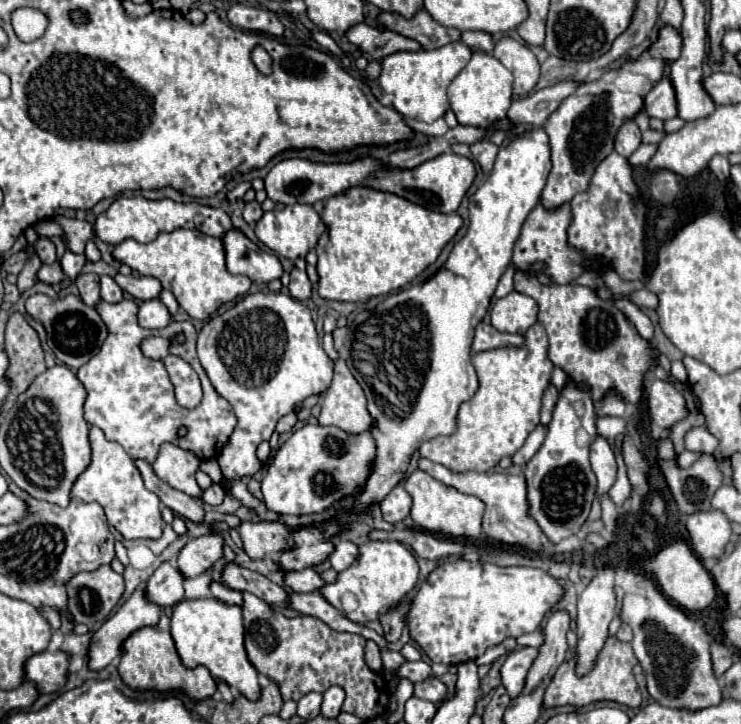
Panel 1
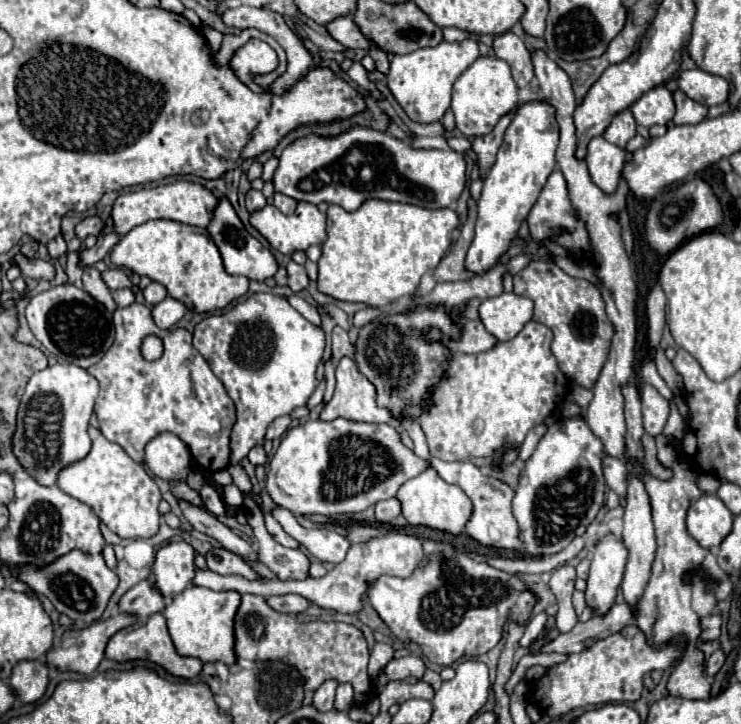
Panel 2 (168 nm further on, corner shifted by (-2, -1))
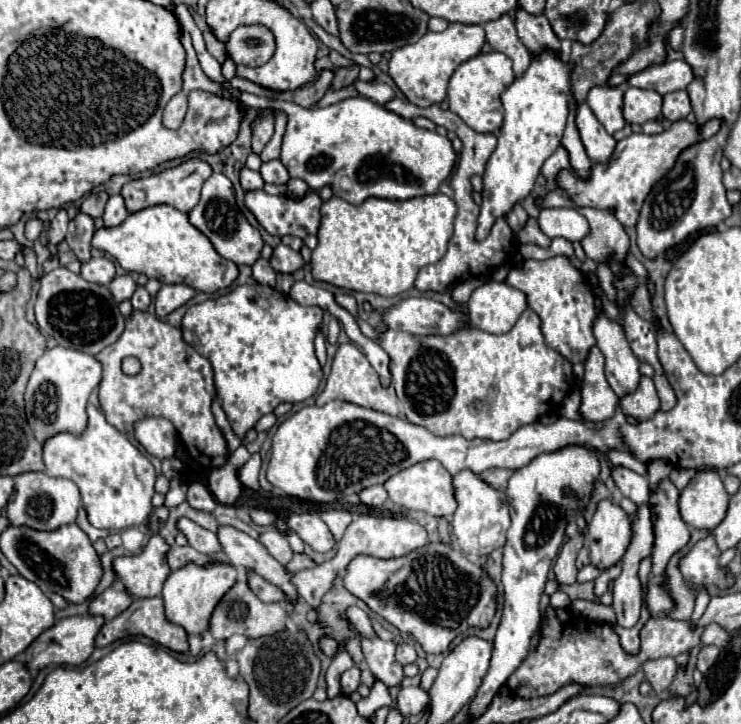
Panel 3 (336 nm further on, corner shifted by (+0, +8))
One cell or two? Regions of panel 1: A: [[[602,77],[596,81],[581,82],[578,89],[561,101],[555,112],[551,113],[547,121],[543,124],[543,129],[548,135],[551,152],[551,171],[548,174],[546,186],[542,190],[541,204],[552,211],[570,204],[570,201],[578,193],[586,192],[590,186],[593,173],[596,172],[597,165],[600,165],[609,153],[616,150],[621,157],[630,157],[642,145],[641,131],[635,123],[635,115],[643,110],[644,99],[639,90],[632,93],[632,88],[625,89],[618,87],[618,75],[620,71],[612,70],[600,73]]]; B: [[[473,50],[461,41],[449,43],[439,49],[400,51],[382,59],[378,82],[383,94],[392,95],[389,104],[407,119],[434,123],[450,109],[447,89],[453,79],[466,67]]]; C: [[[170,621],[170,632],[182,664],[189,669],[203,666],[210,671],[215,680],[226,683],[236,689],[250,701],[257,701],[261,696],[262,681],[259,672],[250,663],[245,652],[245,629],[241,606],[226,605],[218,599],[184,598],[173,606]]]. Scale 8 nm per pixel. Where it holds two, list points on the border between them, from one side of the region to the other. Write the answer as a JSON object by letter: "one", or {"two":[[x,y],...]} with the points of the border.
{"A":{"two":[[634,118],[628,119],[617,130],[613,140],[614,150]]},"B":"one","C":"one"}

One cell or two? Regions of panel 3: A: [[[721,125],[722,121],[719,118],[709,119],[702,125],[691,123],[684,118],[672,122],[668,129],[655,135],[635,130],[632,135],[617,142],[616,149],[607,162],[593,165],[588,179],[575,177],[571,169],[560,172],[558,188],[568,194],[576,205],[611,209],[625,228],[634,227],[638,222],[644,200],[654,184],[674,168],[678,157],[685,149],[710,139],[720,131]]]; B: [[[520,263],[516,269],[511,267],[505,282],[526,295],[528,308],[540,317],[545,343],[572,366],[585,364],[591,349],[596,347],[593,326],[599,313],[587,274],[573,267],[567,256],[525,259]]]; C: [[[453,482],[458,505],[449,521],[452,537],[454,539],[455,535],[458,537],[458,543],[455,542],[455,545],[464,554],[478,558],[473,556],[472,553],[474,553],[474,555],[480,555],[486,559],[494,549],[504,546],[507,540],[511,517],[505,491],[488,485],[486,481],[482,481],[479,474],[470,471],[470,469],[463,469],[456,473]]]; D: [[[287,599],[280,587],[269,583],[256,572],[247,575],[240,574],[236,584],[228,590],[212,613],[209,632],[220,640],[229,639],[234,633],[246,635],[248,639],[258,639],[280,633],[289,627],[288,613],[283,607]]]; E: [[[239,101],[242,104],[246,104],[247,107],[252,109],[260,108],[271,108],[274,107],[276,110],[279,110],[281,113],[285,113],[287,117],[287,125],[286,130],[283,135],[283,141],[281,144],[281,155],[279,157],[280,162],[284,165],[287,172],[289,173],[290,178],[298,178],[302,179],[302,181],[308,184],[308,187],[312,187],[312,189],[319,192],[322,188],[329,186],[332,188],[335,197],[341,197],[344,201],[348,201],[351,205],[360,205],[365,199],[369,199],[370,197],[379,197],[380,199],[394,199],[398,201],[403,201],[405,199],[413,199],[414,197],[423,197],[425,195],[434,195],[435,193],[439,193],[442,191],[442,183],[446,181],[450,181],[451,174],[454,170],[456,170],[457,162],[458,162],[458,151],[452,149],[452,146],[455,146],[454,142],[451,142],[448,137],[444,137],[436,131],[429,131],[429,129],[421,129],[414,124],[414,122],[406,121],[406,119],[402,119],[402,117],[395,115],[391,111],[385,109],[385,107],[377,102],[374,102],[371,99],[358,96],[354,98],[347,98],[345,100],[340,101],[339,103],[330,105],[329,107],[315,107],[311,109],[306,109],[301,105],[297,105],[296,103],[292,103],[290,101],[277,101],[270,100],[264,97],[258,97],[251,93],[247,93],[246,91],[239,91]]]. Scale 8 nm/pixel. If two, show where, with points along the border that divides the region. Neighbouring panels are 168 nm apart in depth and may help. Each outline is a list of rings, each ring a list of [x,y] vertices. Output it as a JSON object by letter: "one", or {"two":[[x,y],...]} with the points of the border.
{"A":"one","B":"one","C":"one","D":{"two":[[246,575],[249,588],[261,600],[265,602],[280,601],[282,603]]},"E":"one"}

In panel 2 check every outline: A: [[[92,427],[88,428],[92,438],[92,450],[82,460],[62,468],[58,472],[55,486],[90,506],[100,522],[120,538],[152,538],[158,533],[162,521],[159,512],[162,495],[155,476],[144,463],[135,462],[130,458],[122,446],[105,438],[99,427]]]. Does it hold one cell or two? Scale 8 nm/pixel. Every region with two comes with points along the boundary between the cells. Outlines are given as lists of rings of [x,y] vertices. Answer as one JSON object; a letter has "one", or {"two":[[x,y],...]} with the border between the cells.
{"A":"one"}

